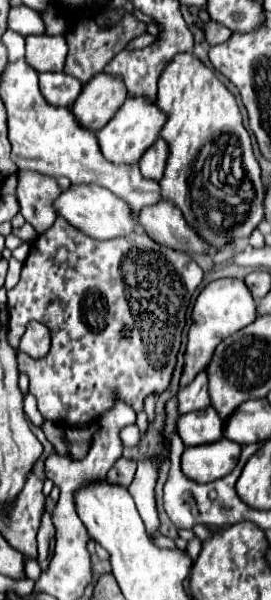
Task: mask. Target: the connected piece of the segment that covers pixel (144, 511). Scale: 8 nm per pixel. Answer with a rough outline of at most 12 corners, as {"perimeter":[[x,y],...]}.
{"perimeter":[[140,461],[128,487],[148,533],[160,525],[158,461]]}

